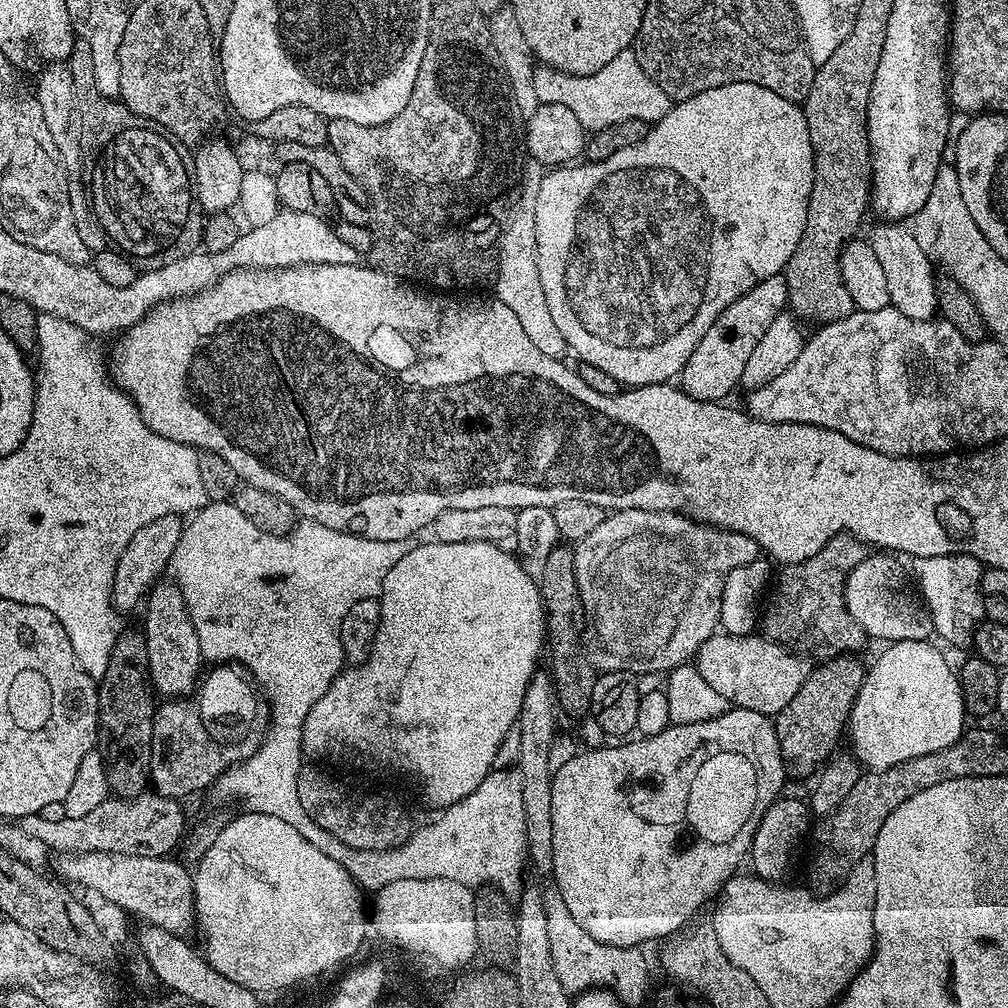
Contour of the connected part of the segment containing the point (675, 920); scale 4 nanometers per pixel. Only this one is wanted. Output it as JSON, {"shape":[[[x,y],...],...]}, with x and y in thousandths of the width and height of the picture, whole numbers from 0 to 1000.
{"shape":[[[727,701],[725,705],[716,707],[711,714],[704,714],[700,718],[666,717],[663,724],[657,728],[627,733],[619,736],[624,738],[619,738],[616,742],[587,742],[584,746],[576,745],[569,752],[565,752],[565,756],[551,763],[546,788],[550,823],[546,865],[547,868],[552,868],[550,881],[556,886],[558,895],[562,895],[562,903],[569,907],[569,915],[573,915],[573,919],[577,919],[577,923],[581,923],[585,931],[601,938],[635,940],[642,933],[655,935],[670,929],[702,892],[705,894],[714,888],[715,881],[722,872],[731,868],[733,861],[730,860],[737,853],[739,856],[740,850],[745,846],[746,832],[754,818],[756,808],[760,808],[760,804],[779,785],[777,782],[780,759],[774,747],[769,717],[763,711],[751,710],[748,704],[739,702]]]}

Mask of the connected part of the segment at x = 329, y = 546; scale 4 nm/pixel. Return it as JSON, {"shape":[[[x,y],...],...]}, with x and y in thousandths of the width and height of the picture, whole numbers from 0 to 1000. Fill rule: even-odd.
{"shape":[[[214,498],[209,502],[203,503],[200,508],[200,512],[202,512],[202,516],[192,516],[196,514],[190,514],[186,517],[183,521],[183,529],[179,531],[179,537],[177,538],[177,542],[173,546],[173,550],[171,551],[171,559],[169,561],[169,571],[170,574],[173,575],[176,571],[194,571],[194,575],[190,575],[190,587],[187,587],[187,592],[184,593],[184,597],[187,598],[187,608],[188,609],[188,613],[192,617],[192,625],[196,625],[196,633],[198,634],[198,650],[201,652],[203,656],[211,655],[209,658],[214,661],[226,661],[226,660],[234,660],[239,664],[245,665],[248,668],[249,674],[253,676],[255,680],[260,684],[262,682],[261,689],[264,691],[266,695],[266,700],[268,703],[268,717],[266,719],[266,726],[262,729],[262,734],[258,738],[258,743],[252,749],[248,751],[246,754],[239,754],[238,757],[234,758],[230,762],[225,762],[221,768],[217,772],[215,772],[212,779],[212,786],[215,786],[216,789],[219,790],[222,794],[235,794],[236,797],[242,798],[241,800],[247,806],[259,806],[260,808],[268,808],[272,812],[280,812],[280,815],[285,815],[288,819],[292,819],[292,823],[296,823],[296,827],[300,827],[300,831],[304,831],[308,834],[311,839],[315,839],[315,843],[319,843],[319,847],[323,847],[327,851],[331,851],[331,855],[335,855],[341,860],[345,866],[349,868],[349,872],[353,874],[354,877],[357,878],[358,882],[367,883],[366,886],[372,887],[376,885],[379,879],[387,879],[387,875],[399,875],[400,873],[406,873],[407,871],[415,871],[416,873],[422,873],[423,871],[442,871],[446,875],[458,875],[459,877],[463,877],[465,881],[472,883],[477,879],[487,879],[491,884],[500,886],[501,889],[508,891],[513,888],[521,880],[522,875],[520,875],[520,857],[523,858],[525,856],[524,851],[524,832],[522,831],[522,804],[519,803],[518,798],[518,772],[516,771],[515,765],[511,761],[500,762],[500,763],[491,763],[482,768],[482,772],[478,772],[478,776],[474,780],[474,784],[470,784],[470,788],[462,788],[462,792],[458,792],[454,796],[450,796],[445,802],[439,803],[436,807],[437,810],[434,812],[430,817],[421,817],[417,822],[410,824],[408,828],[401,834],[400,837],[394,837],[391,841],[384,841],[381,845],[364,845],[363,843],[359,843],[358,841],[348,841],[347,839],[343,839],[339,835],[335,835],[335,831],[331,831],[329,827],[323,827],[323,823],[319,823],[319,819],[315,819],[315,815],[312,815],[312,812],[308,812],[308,808],[304,808],[304,803],[300,801],[300,796],[296,796],[296,768],[298,767],[300,761],[300,751],[294,746],[295,738],[294,734],[296,732],[300,732],[300,720],[304,716],[304,708],[308,708],[308,704],[312,700],[312,696],[315,696],[315,692],[319,692],[319,688],[323,688],[323,685],[327,685],[327,681],[331,677],[331,673],[336,671],[338,667],[341,666],[343,662],[343,656],[341,654],[341,646],[339,645],[339,633],[337,632],[337,626],[339,625],[339,613],[343,613],[343,605],[347,605],[347,601],[351,601],[351,597],[359,597],[360,595],[371,595],[374,594],[377,590],[377,586],[379,585],[379,577],[383,573],[383,569],[387,569],[387,564],[391,563],[391,558],[395,558],[395,554],[399,554],[403,551],[404,548],[409,545],[411,542],[410,537],[408,535],[404,536],[392,536],[391,538],[375,538],[374,536],[368,536],[367,534],[359,534],[358,532],[352,532],[351,530],[347,530],[346,528],[340,528],[339,526],[327,526],[327,522],[319,522],[315,518],[312,518],[311,516],[299,515],[297,519],[295,519],[294,523],[290,525],[290,527],[286,528],[282,532],[273,532],[272,530],[264,530],[260,526],[255,526],[254,530],[248,534],[248,536],[244,536],[244,534],[234,534],[234,520],[232,520],[232,508],[236,507],[236,502],[233,498]],[[198,571],[286,571],[286,579],[290,579],[290,587],[286,587],[286,591],[274,591],[274,595],[202,595],[202,583],[198,583],[198,579],[202,579],[202,575],[198,575]]]}

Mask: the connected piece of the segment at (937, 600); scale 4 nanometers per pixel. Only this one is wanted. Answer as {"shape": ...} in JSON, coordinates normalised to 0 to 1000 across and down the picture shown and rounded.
{"shape":[[[965,552],[904,553],[903,567],[907,575],[909,570],[908,578],[911,580],[912,590],[919,596],[919,602],[925,608],[925,621],[930,632],[933,630],[935,634],[945,635],[948,639],[956,639],[959,635],[961,638],[962,632],[977,614],[973,583],[977,566],[977,561]]]}

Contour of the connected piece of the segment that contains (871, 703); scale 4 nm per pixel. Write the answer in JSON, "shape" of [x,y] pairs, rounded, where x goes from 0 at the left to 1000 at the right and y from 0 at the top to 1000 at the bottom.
{"shape":[[[892,635],[884,640],[885,647],[877,647],[869,655],[869,663],[862,662],[857,671],[857,679],[849,686],[849,694],[845,698],[845,706],[841,709],[839,719],[840,729],[845,729],[844,749],[858,763],[872,764],[889,760],[891,756],[903,756],[903,752],[915,752],[919,748],[927,748],[927,744],[938,744],[938,740],[946,740],[952,735],[953,730],[958,725],[958,707],[956,705],[956,693],[952,686],[952,672],[945,669],[946,663],[943,663],[938,656],[933,655],[929,647],[925,647],[924,638],[921,635]]]}

